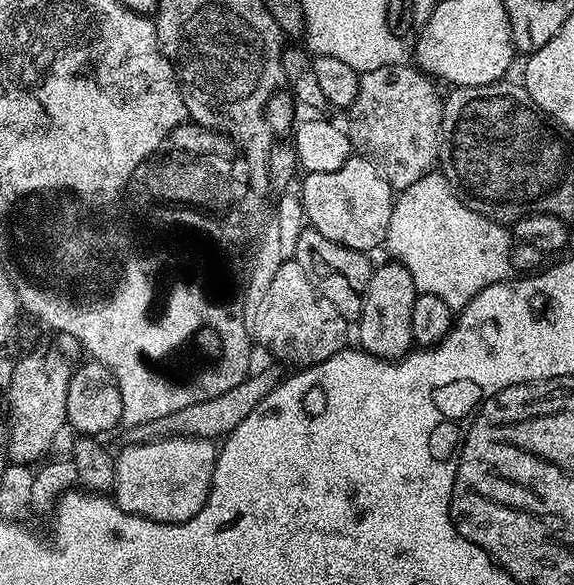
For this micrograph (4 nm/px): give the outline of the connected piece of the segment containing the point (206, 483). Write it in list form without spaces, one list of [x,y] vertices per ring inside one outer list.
[[[186,434],[156,436],[136,443],[136,446],[127,446],[123,451],[118,451],[115,460],[113,501],[126,514],[136,514],[154,522],[184,522],[197,516],[211,491],[217,457],[216,443],[209,438],[189,438]]]

